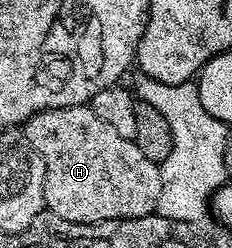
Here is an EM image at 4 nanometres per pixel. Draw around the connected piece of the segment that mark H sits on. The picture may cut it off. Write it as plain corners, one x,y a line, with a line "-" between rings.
87,104
44,109
21,124
20,130
26,142
40,153
44,161
45,210
56,213
56,217
64,217
64,221
73,223
114,223
122,221
118,219
142,221
157,212
162,184
161,166
148,161
133,139
120,137
120,133
116,133
116,129
102,118
96,117

